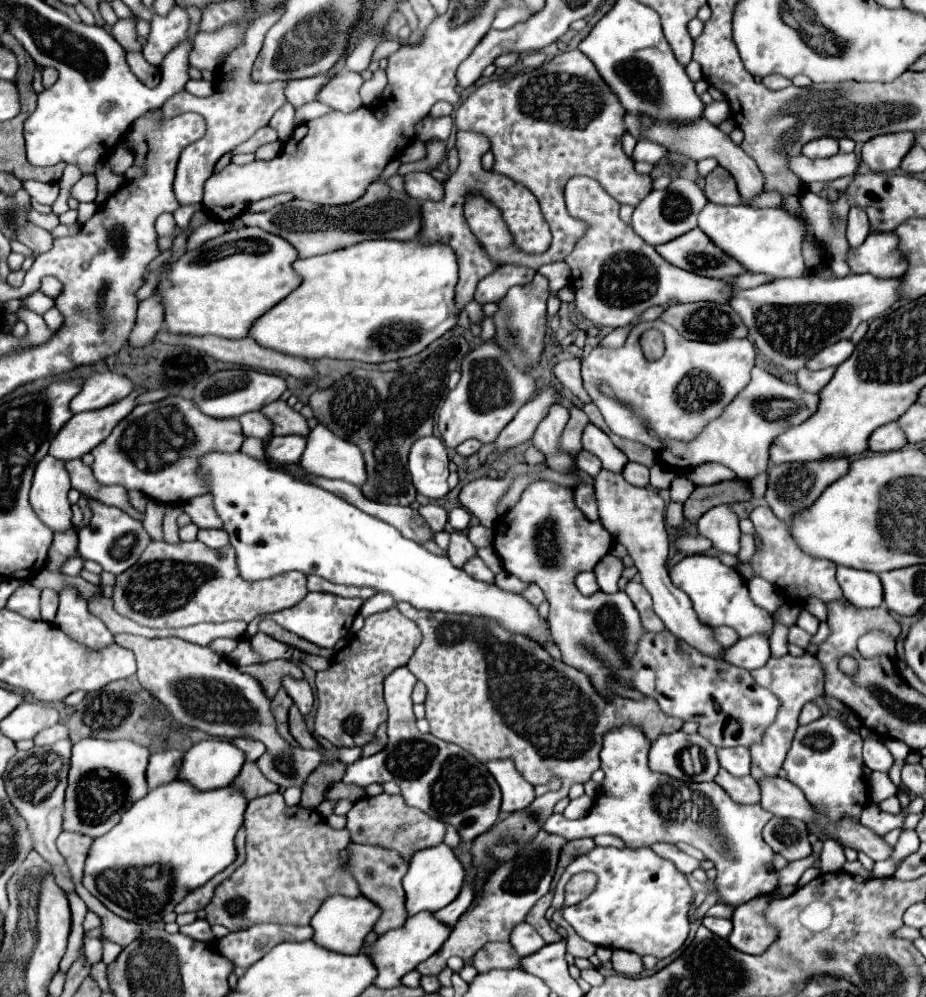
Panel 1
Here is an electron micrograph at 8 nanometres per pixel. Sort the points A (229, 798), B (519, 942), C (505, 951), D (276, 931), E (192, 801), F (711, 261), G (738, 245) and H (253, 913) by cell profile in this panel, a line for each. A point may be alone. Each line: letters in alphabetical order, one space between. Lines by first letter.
A E
B
C
D
F
G
H

